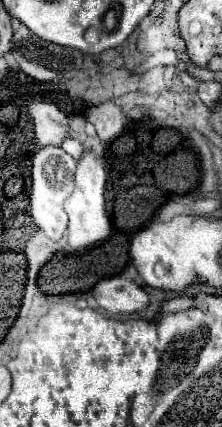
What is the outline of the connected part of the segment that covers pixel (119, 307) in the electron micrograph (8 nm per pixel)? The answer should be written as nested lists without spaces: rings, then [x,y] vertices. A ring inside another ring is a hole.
[[[122,276],[100,280],[92,288],[92,294],[100,308],[114,312],[114,314],[116,312],[118,314],[140,312],[140,310],[146,310],[150,304],[150,298],[144,292],[144,288],[138,286],[134,280],[126,280]]]

